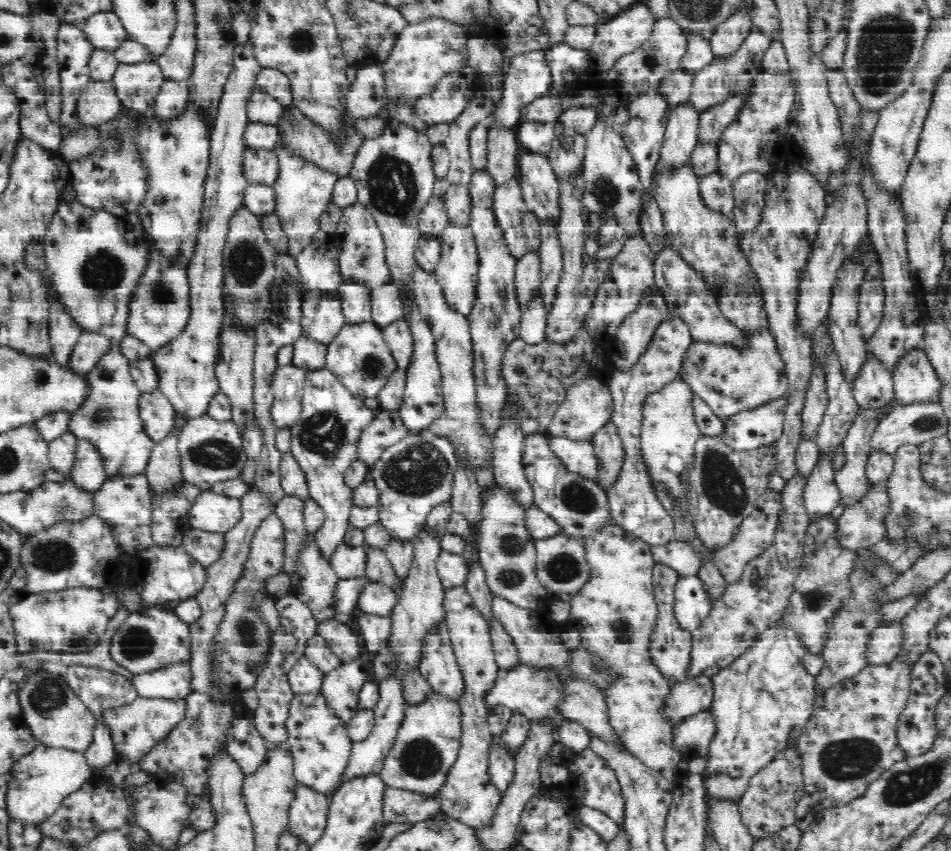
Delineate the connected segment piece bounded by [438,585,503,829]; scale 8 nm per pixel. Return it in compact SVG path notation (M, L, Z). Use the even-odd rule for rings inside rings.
M465 585L445 590L444 610L451 647L454 649L464 681L464 692L458 700L463 712L463 734L459 755L438 795L441 810L445 815L475 829L489 824L503 797L502 793L491 784L489 777L488 751L494 735L487 725L489 709L485 706L484 700L485 693L492 688L500 669L494 657L489 624L473 605L473 599L468 595Z

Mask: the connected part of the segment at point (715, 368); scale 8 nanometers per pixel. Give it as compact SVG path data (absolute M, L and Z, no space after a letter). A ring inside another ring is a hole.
M769 331L760 334L746 335L746 344L736 348L733 344L714 344L709 341L693 341L681 368L681 378L689 386L694 395L698 395L713 410L713 414L724 421L740 411L751 411L752 408L762 407L763 404L778 400L788 392L788 377L785 364L780 356L776 341Z

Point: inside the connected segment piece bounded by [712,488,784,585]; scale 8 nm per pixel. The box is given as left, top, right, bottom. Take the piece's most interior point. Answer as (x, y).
(756, 534)

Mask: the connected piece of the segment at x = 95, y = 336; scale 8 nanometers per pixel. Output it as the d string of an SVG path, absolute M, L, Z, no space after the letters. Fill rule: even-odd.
M82 330L68 362L71 370L80 375L90 372L113 343L111 339L100 333Z

